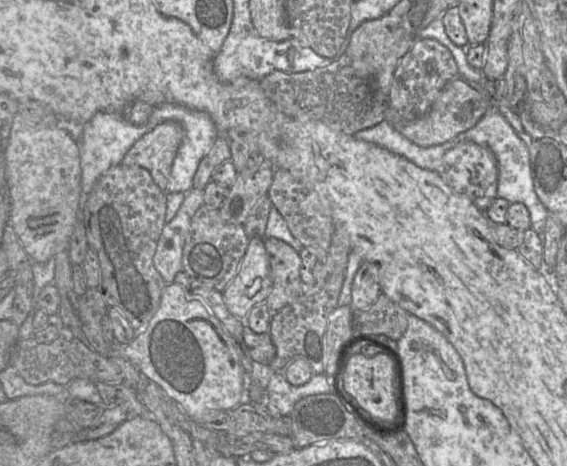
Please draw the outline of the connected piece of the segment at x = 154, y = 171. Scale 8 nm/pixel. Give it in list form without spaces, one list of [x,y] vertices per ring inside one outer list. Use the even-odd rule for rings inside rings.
[[[173,120],[165,121],[136,141],[121,163],[148,170],[159,188],[166,191],[173,161],[182,139],[181,124]]]

